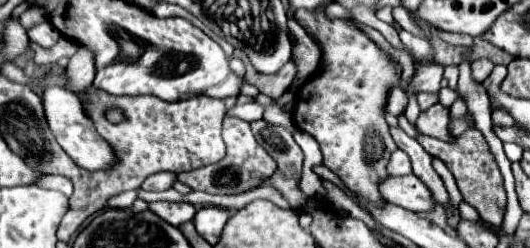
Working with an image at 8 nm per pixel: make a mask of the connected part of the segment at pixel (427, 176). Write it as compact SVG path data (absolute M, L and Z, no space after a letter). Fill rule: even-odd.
M390 126L390 134L394 136L396 146L410 156L414 174L434 192L434 198L446 208L446 212L448 212L448 224L456 228L456 224L460 222L460 214L458 214L458 210L450 210L448 208L448 192L446 192L444 184L442 184L442 178L432 168L432 156L414 138L410 138L402 128Z

